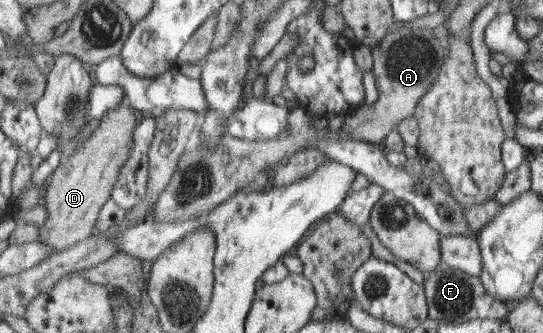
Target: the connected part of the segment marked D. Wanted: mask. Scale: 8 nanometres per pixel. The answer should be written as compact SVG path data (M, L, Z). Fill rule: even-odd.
M120 102L116 109L106 113L101 119L100 128L96 129L84 141L84 145L74 155L70 155L70 157L62 161L61 165L53 171L53 176L44 187L45 195L42 198L41 206L45 207L49 214L46 223L39 228L38 240L51 245L50 249L52 251L61 252L66 248L71 248L74 244L95 233L101 209L106 201L112 197L113 187L117 184L117 178L119 177L118 174L122 172L122 168L130 158L134 129L136 129L136 115L132 111L132 106Z

